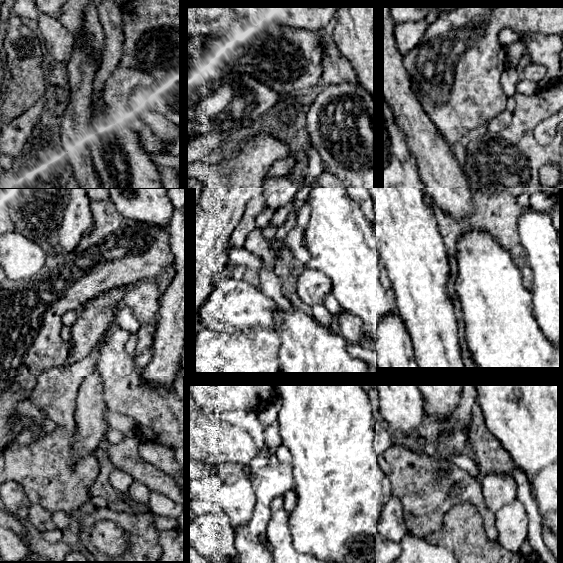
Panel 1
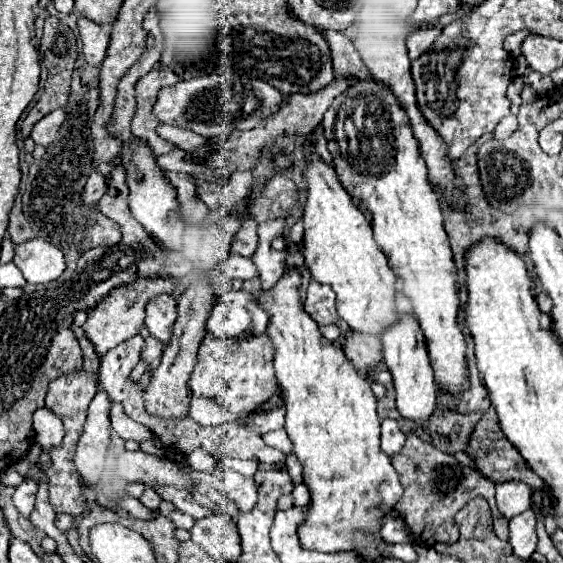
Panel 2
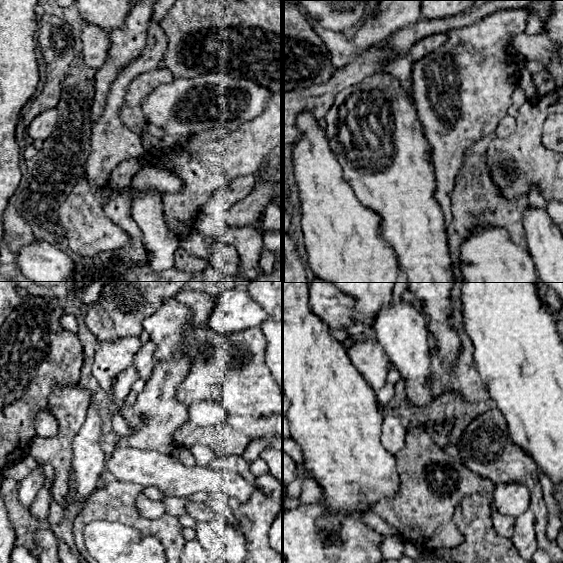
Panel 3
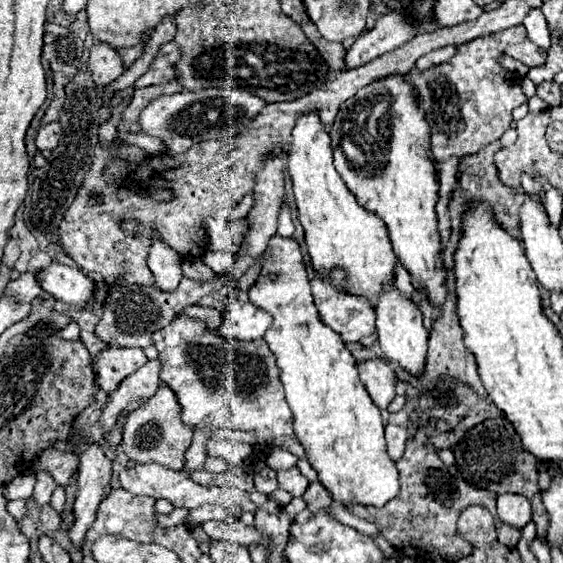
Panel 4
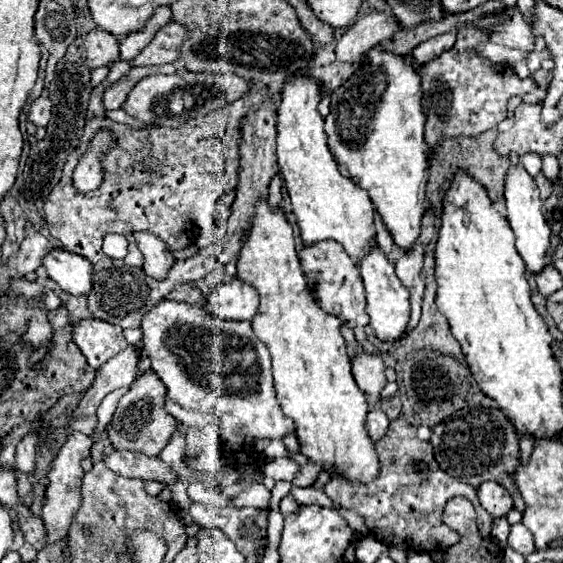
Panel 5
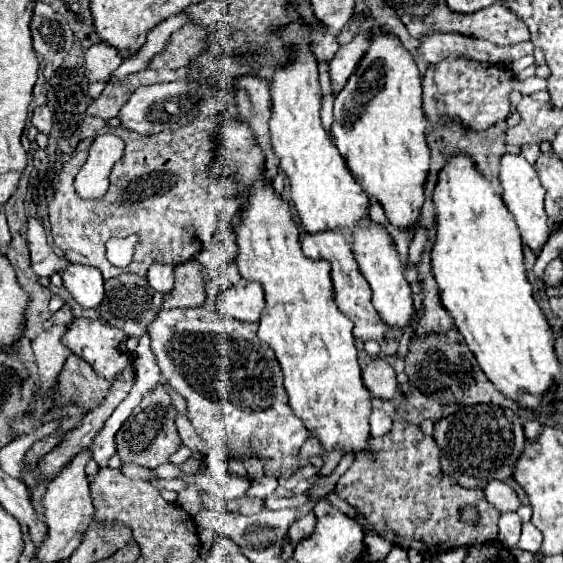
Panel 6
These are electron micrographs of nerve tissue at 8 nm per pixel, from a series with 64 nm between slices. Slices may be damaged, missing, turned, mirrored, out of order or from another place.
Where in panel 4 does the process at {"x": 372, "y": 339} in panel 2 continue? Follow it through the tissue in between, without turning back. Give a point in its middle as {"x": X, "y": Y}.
{"x": 379, "y": 377}

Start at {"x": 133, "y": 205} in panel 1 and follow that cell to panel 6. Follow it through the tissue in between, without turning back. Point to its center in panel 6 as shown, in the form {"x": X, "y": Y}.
{"x": 161, "y": 277}

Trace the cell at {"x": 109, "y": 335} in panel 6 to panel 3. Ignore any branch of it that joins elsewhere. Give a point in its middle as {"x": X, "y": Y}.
{"x": 111, "y": 359}

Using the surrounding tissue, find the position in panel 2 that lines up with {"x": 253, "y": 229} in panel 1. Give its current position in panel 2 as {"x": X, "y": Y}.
{"x": 257, "y": 242}

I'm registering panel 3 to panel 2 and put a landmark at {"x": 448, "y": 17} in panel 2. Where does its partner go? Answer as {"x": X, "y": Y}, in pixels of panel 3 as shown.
{"x": 451, "y": 18}

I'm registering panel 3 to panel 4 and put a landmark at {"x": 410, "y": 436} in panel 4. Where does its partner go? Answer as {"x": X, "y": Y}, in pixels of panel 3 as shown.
{"x": 406, "y": 425}

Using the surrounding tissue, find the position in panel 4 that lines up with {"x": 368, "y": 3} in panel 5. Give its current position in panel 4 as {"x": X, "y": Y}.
{"x": 373, "y": 17}

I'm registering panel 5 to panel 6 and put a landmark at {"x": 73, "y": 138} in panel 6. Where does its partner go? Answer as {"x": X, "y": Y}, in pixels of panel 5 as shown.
{"x": 71, "y": 130}

